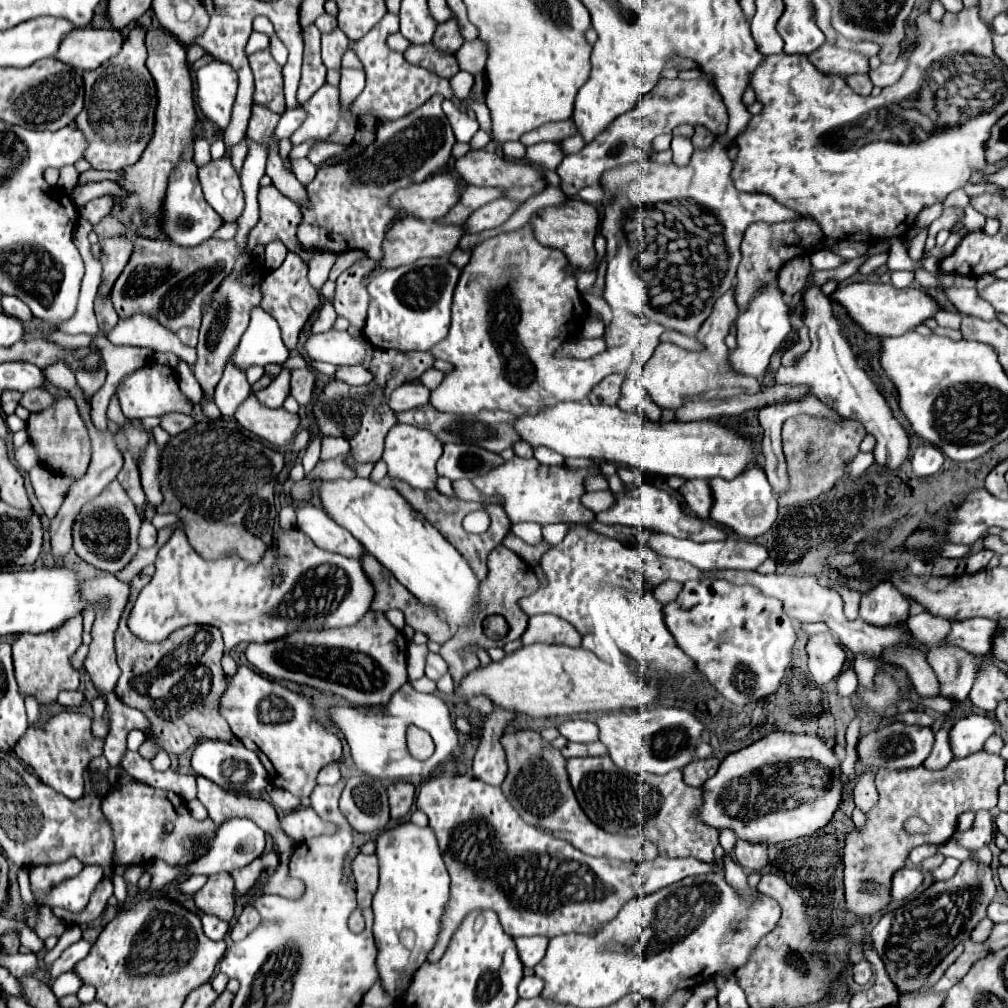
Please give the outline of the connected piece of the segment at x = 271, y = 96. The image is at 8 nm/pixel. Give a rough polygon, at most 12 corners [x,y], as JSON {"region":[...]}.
{"region":[[269,49],[249,55],[255,103],[283,113],[281,65]]}

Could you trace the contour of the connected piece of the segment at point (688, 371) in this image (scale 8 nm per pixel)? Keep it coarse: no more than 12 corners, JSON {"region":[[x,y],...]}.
{"region":[[733,289],[715,301],[701,353],[659,343],[639,385],[659,407],[759,389],[729,367]]}

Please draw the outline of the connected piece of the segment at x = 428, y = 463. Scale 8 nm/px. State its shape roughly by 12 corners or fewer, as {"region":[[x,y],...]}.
{"region":[[395,425],[383,461],[391,479],[435,489],[443,443],[427,429]]}

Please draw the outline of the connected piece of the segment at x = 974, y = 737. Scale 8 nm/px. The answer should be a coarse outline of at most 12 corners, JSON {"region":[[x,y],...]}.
{"region":[[969,715],[953,723],[949,745],[953,759],[981,751],[997,721]]}

